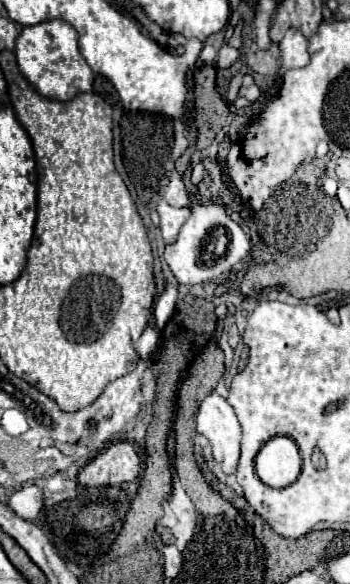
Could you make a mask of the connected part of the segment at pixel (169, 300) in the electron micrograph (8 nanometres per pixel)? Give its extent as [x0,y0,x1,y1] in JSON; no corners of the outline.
[155,285,177,343]

